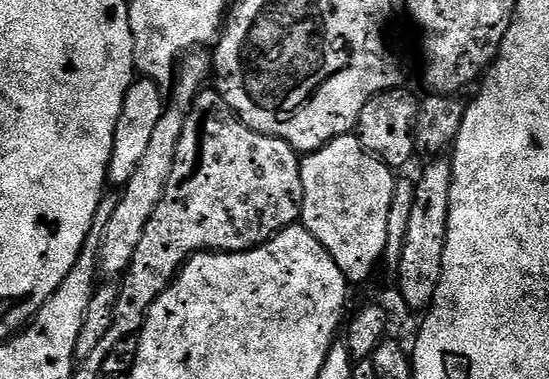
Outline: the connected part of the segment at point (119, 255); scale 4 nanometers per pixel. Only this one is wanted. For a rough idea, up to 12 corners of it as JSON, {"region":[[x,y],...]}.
{"region":[[212,58],[179,61],[160,124],[104,224],[98,268],[126,273],[164,196]]}

